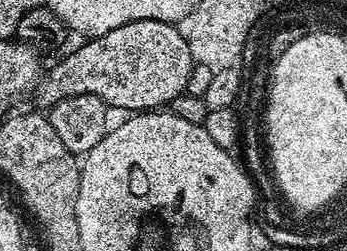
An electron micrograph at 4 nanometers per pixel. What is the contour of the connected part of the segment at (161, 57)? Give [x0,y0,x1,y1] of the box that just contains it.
[35,20,193,112]

